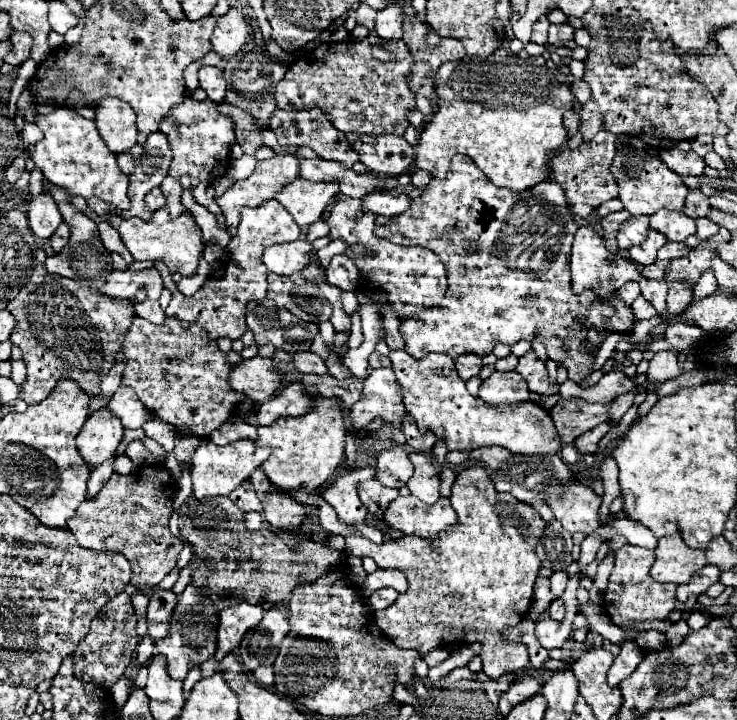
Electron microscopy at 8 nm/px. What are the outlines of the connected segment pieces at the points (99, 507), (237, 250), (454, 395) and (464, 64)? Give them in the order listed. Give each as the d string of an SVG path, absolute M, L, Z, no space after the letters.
M144 466L126 476L114 472L100 494L86 500L78 508L78 514L68 520L68 528L82 548L124 554L132 564L130 584L138 590L152 590L176 566L178 554L184 548L184 542L168 530L172 500L174 480L164 466Z
M268 200L264 202L260 208L242 208L241 221L238 226L238 234L230 240L230 244L226 246L226 254L228 254L228 262L224 266L224 274L220 278L208 278L204 282L204 286L194 294L194 296L182 296L172 280L172 274L168 270L168 266L164 266L164 262L154 262L154 268L160 270L162 278L164 278L164 286L172 292L172 302L166 308L166 316L176 316L182 322L188 324L202 324L208 334L212 334L210 338L230 338L236 340L246 332L246 322L244 322L244 306L250 300L262 300L266 298L266 268L262 262L262 252L266 246L278 244L282 242L282 238L292 238L298 240L300 238L300 226L296 226L296 222L292 220L292 216L276 202L276 200Z
M390 350L392 370L402 384L406 412L414 416L420 430L432 430L446 440L448 450L476 450L482 446L502 446L512 454L556 454L562 438L542 406L524 402L520 406L488 406L470 396L466 382L458 376L454 360L444 354L428 354L422 360L412 358L406 350Z
M506 48L494 50L486 58L466 56L458 64L444 64L436 74L438 112L426 122L420 144L416 146L416 168L428 170L436 178L446 178L450 158L454 154L470 156L476 166L492 180L492 184L522 192L538 182L548 180L548 160L568 142L568 128L564 126L564 112L572 110L576 96L570 84L562 84L554 78L554 72L546 66L544 56L530 56L528 52L512 54Z

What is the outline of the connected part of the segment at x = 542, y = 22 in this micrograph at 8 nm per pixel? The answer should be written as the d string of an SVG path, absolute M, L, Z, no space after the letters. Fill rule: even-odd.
M546 16L544 18L540 18L536 24L534 24L534 28L532 28L532 42L536 42L536 44L546 44L546 26L548 26L550 22L546 20Z

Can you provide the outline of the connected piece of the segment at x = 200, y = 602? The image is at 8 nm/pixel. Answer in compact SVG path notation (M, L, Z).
M190 582L184 588L184 592L178 594L178 604L176 604L176 610L172 612L168 638L162 638L160 642L154 644L156 650L168 658L168 674L174 680L184 680L192 666L206 662L216 652L218 622L220 622L220 616L216 606L212 606L212 600L204 596L204 592L198 592Z

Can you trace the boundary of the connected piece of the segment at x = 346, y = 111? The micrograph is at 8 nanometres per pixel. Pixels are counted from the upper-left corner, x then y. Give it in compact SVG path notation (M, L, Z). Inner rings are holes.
M374 32L366 40L324 44L288 66L286 76L276 84L274 98L282 110L316 106L342 132L402 136L410 126L408 114L416 108L416 94L408 86L412 62L414 58L402 40L380 42ZM376 46L390 52L392 60L376 60L372 56Z

